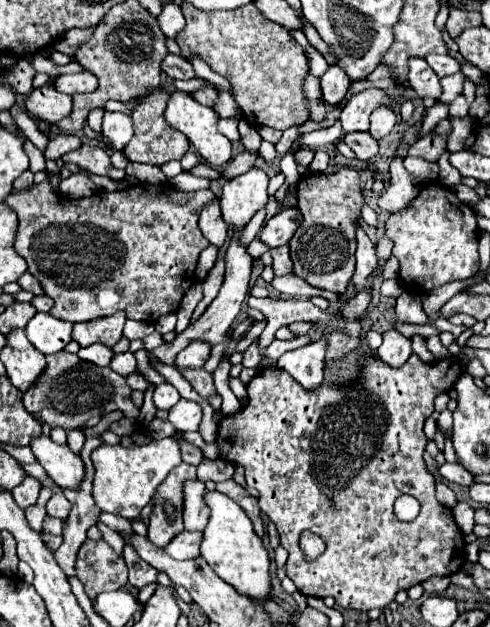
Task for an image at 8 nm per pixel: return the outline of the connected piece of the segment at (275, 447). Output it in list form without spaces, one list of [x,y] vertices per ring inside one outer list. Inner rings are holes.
[[[415,353],[409,357],[409,361],[401,367],[401,369],[393,369],[389,365],[385,365],[383,361],[379,361],[377,357],[361,357],[359,359],[361,365],[363,365],[363,375],[359,379],[359,383],[351,385],[351,387],[335,387],[335,385],[321,385],[319,389],[315,391],[305,391],[289,373],[285,373],[283,369],[277,369],[277,371],[263,371],[263,373],[257,373],[249,383],[247,383],[247,395],[249,395],[249,403],[245,409],[241,409],[239,413],[235,415],[227,415],[219,421],[219,433],[217,433],[217,445],[221,449],[221,457],[225,461],[231,461],[231,463],[239,463],[245,467],[245,479],[247,479],[247,485],[255,487],[259,491],[259,507],[261,511],[275,523],[277,531],[279,531],[279,537],[281,537],[281,545],[289,551],[289,559],[287,559],[287,577],[297,585],[297,591],[303,593],[303,595],[311,595],[311,597],[333,597],[335,603],[343,609],[357,609],[357,611],[369,611],[369,609],[375,609],[375,607],[385,607],[389,605],[397,591],[407,591],[409,587],[413,585],[419,585],[423,583],[425,579],[433,577],[433,575],[441,575],[441,577],[447,577],[447,575],[453,575],[457,571],[461,571],[463,563],[465,563],[465,541],[463,541],[463,533],[461,529],[457,527],[455,519],[453,519],[453,513],[449,507],[443,507],[437,499],[435,499],[435,477],[427,471],[425,467],[425,461],[423,461],[423,451],[425,451],[425,445],[427,445],[427,437],[423,433],[423,423],[425,419],[433,413],[433,399],[439,395],[439,393],[445,393],[449,391],[457,377],[461,375],[463,367],[461,367],[461,361],[457,357],[447,357],[447,359],[439,359],[435,365],[427,365],[423,363]],[[399,495],[413,495],[419,505],[421,505],[421,511],[419,515],[409,521],[409,523],[403,523],[395,517],[393,513],[393,501],[399,497]],[[305,531],[311,531],[315,535],[319,535],[323,541],[325,541],[325,553],[319,555],[315,561],[307,561],[301,547],[299,547],[299,537],[305,533]]]

